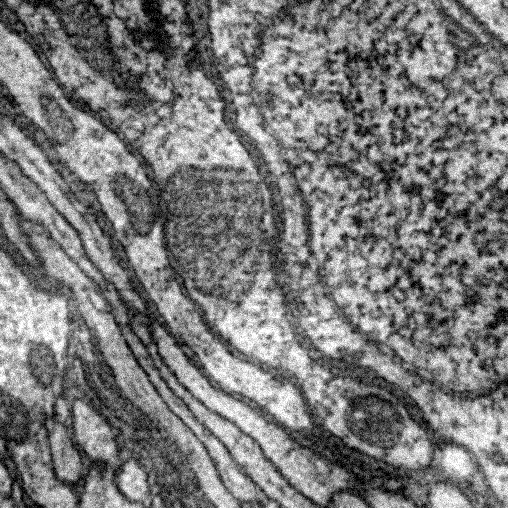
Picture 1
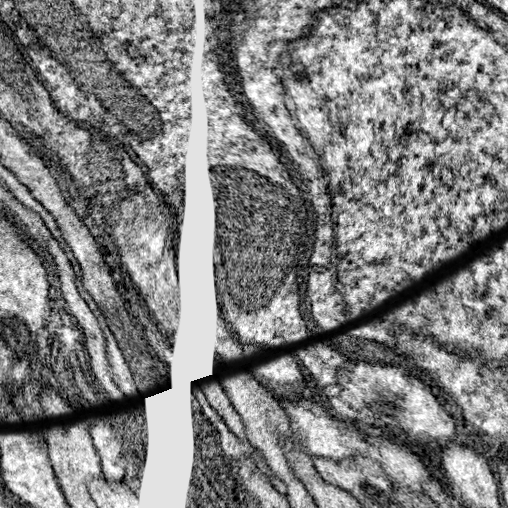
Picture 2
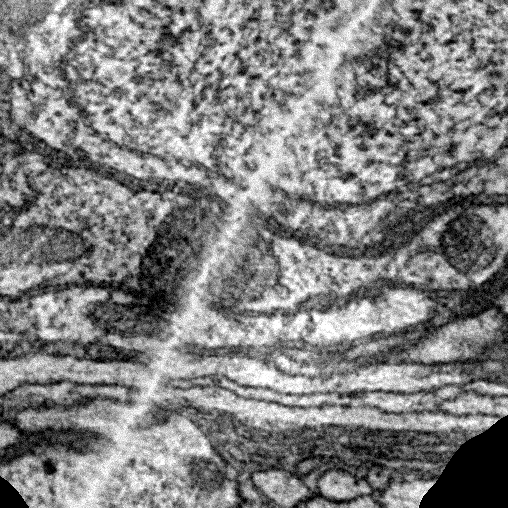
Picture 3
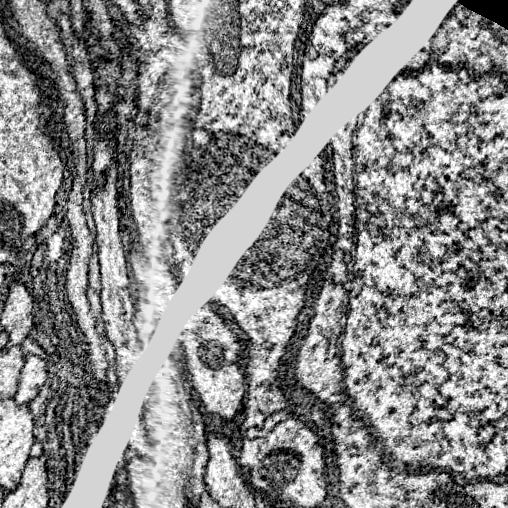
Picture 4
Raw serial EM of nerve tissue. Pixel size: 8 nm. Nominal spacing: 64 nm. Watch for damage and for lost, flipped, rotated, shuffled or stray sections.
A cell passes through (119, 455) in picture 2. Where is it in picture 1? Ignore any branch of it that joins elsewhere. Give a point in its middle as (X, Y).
(134, 483)

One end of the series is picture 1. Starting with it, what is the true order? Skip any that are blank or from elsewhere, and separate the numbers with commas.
1, 3, 4, 2

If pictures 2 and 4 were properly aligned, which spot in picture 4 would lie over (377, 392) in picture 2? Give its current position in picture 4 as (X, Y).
(286, 448)

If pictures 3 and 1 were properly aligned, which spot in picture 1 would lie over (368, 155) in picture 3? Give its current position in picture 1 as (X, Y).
(388, 296)

